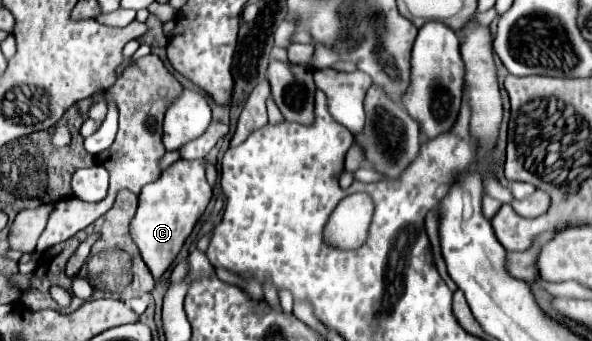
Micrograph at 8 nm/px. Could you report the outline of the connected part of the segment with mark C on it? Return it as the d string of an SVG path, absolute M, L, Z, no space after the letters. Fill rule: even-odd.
M180 159L172 163L160 175L160 179L148 183L142 189L138 211L130 223L130 235L138 245L140 255L156 281L162 279L162 275L174 263L184 241L188 239L194 225L206 211L210 199L212 199L212 187L208 185L204 175L204 159L198 161Z

